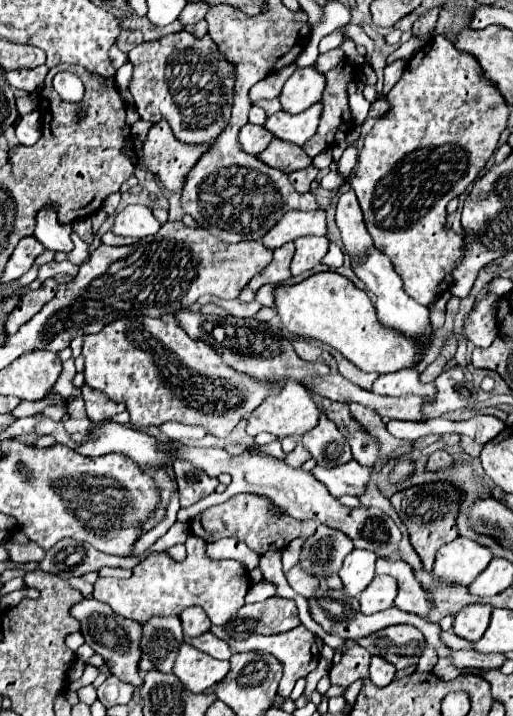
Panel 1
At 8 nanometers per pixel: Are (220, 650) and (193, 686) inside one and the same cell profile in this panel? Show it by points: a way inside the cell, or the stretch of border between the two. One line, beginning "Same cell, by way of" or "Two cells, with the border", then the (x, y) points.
Two cells, with the border (186, 639), (188, 644), (200, 649), (200, 652), (208, 653), (208, 656), (220, 660), (229, 660)

